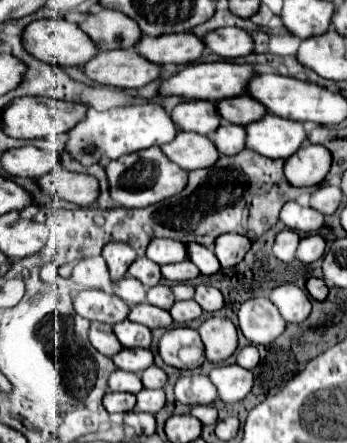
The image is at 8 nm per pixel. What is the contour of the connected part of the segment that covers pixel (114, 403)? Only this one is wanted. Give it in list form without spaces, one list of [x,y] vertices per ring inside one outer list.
[[[106,394],[104,396],[104,408],[108,412],[128,412],[136,404],[134,394]]]

